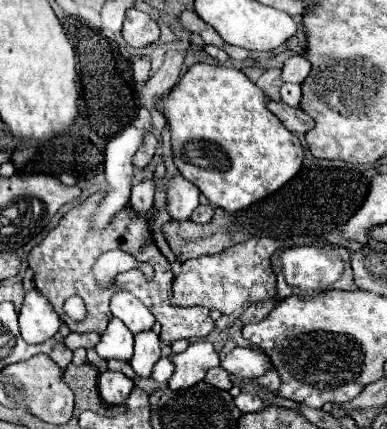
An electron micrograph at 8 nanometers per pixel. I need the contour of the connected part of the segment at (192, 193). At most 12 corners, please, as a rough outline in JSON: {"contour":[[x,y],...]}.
{"contour":[[182,175],[168,183],[168,213],[186,221],[200,191]]}

